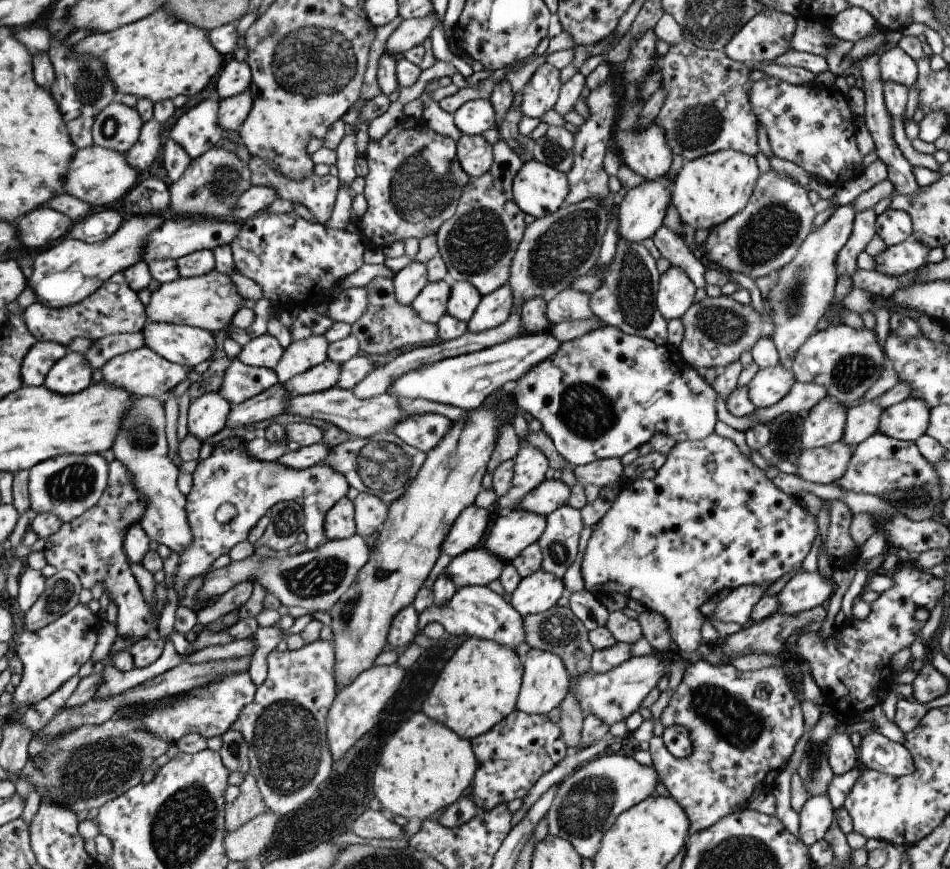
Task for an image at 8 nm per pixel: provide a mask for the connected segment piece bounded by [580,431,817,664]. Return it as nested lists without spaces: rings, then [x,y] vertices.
[[[713,431],[707,437],[698,441],[676,442],[666,454],[664,463],[656,470],[653,479],[637,477],[635,480],[625,482],[619,488],[619,492],[610,508],[601,519],[590,526],[591,533],[580,564],[580,577],[584,589],[595,597],[616,592],[624,594],[628,600],[631,598],[637,600],[648,611],[660,613],[668,625],[668,633],[673,649],[690,664],[701,659],[697,648],[703,642],[699,635],[699,629],[705,617],[699,612],[699,606],[710,600],[713,595],[723,590],[723,588],[732,591],[741,585],[770,586],[781,575],[798,568],[801,570],[801,561],[809,552],[809,548],[813,546],[813,538],[815,538],[815,530],[817,530],[815,519],[807,509],[799,505],[792,495],[785,494],[785,492],[777,489],[771,483],[771,480],[765,477],[764,471],[739,452],[735,443]]]

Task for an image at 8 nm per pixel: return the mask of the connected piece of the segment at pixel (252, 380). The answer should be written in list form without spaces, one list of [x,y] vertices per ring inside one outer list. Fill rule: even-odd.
[[[233,358],[229,367],[224,371],[218,392],[228,400],[229,404],[238,405],[277,382],[272,369],[250,367]]]

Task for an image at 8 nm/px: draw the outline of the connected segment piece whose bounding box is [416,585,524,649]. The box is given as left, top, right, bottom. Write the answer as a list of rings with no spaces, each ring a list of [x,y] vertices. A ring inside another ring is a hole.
[[[467,585],[456,589],[446,604],[436,606],[435,603],[431,603],[428,608],[417,615],[416,635],[420,634],[423,627],[430,622],[441,624],[446,632],[455,636],[467,634],[470,637],[489,639],[513,649],[524,640],[520,614],[513,610],[513,607],[505,602],[501,595],[493,593],[486,586]]]

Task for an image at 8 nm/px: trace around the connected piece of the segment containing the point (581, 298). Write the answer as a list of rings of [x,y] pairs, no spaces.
[[[575,289],[562,290],[546,302],[546,317],[552,326],[561,321],[590,319],[593,314],[588,305],[589,295]]]

